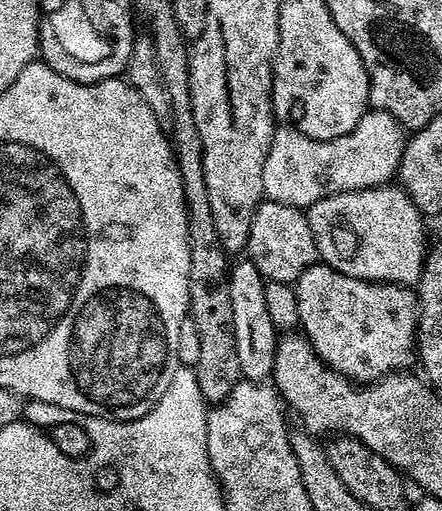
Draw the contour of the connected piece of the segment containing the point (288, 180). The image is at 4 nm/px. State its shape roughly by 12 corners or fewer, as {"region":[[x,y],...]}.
{"region":[[379,109],[315,141],[276,128],[264,198],[306,210],[398,174],[404,126]]}

